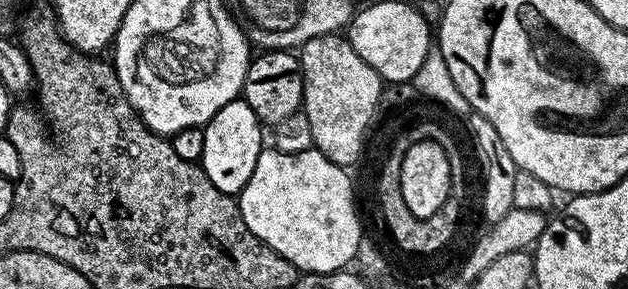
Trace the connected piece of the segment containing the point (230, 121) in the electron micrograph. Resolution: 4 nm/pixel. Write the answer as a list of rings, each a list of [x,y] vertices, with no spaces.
[[[242,98],[221,106],[221,110],[217,110],[214,118],[206,124],[203,128],[205,150],[201,167],[217,190],[232,194],[243,191],[245,182],[249,182],[249,174],[253,174],[253,166],[257,166],[257,158],[265,151],[263,131],[264,125]]]

